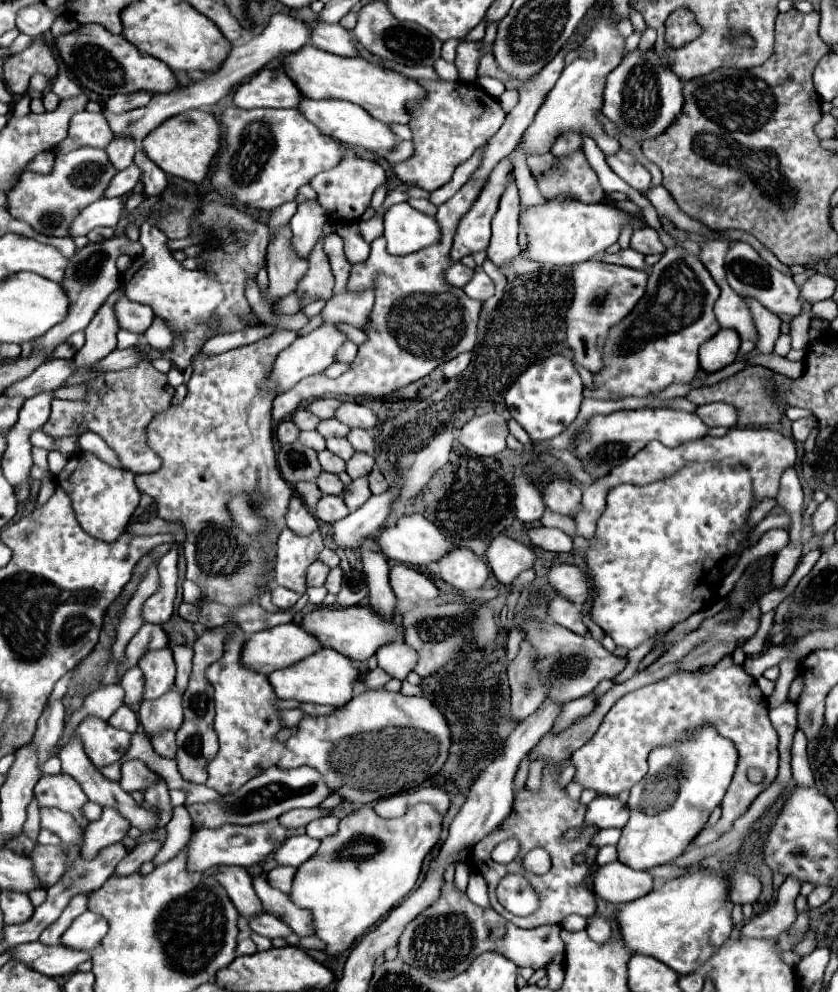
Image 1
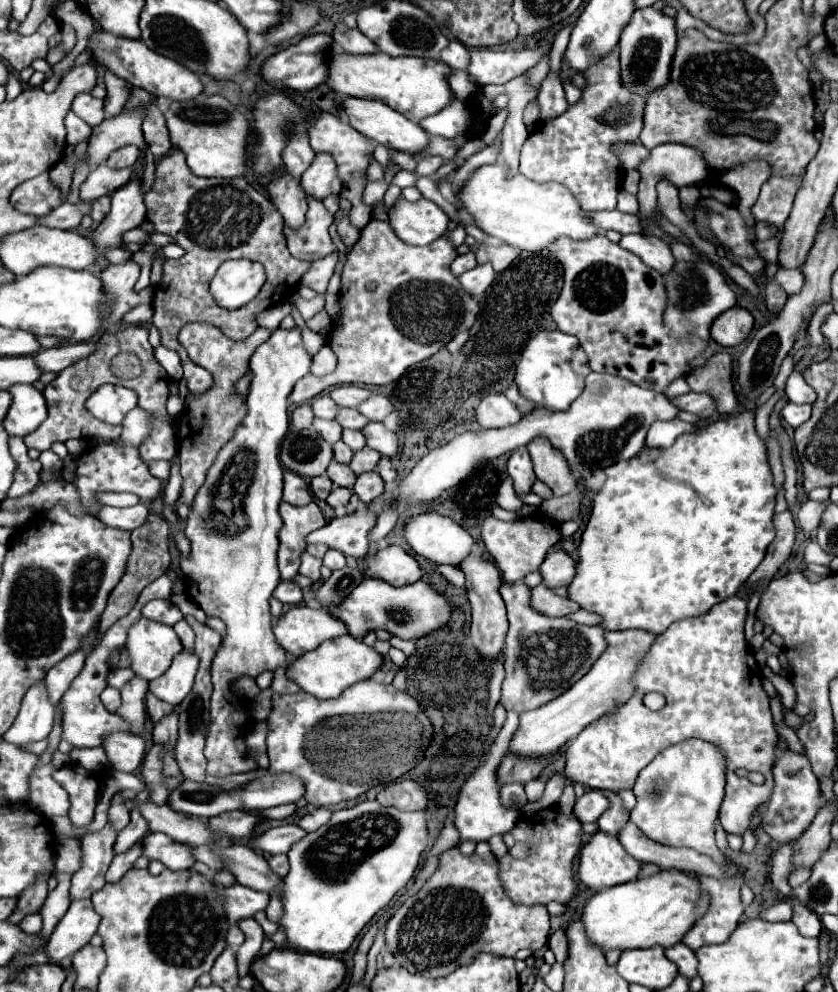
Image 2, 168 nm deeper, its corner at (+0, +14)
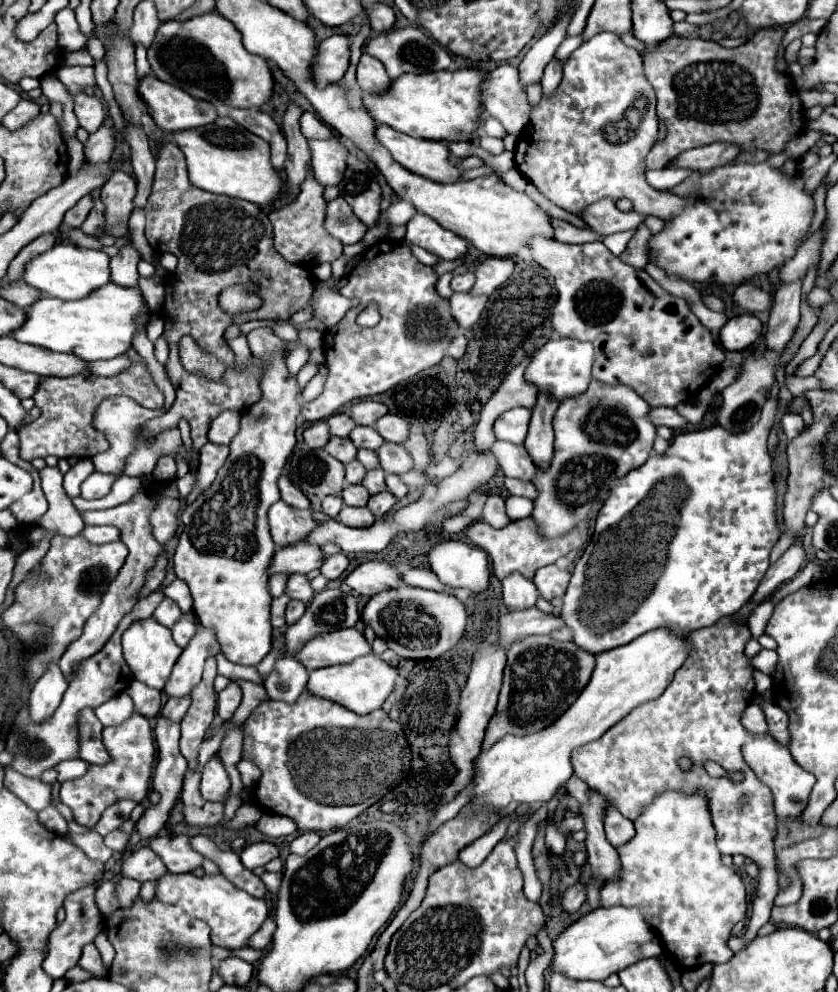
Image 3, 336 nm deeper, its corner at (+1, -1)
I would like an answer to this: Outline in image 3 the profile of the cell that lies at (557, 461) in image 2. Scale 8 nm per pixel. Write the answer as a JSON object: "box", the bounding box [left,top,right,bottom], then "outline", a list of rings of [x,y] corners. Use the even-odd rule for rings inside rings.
{"box":[526,396,558,470],"outline":[[[538,396],[538,402],[532,410],[532,420],[530,420],[530,430],[526,436],[526,452],[530,454],[532,462],[540,470],[548,470],[550,462],[554,458],[552,454],[552,442],[554,442],[554,430],[552,430],[552,416],[556,412],[558,404],[550,404],[546,396]]]}

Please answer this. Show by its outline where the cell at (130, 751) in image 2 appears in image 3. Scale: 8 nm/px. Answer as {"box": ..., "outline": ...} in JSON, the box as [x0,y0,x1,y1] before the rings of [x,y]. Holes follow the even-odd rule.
{"box":[80,708,110,764],"outline":[[[90,708],[80,712],[80,758],[90,764],[108,764],[110,756],[102,744],[102,724]]]}

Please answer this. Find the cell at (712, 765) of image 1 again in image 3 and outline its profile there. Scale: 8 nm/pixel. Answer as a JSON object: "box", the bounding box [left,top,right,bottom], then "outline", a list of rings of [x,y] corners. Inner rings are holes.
{"box":[600,790,746,968],"outline":[[[666,790],[658,794],[634,820],[636,836],[630,844],[618,848],[622,862],[622,876],[618,882],[610,882],[600,890],[600,902],[604,908],[610,906],[636,906],[642,908],[646,920],[660,936],[666,954],[680,968],[698,968],[702,964],[726,962],[732,958],[728,948],[728,938],[738,920],[746,916],[746,890],[740,876],[722,864],[720,852],[716,848],[716,830],[712,824],[712,814],[706,804],[706,794],[702,790],[684,794],[682,790]]]}

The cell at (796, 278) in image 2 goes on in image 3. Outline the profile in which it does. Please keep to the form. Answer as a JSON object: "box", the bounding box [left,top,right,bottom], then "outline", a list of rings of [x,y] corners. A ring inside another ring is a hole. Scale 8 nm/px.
{"box":[732,282,774,314],"outline":[[[748,282],[740,284],[734,290],[732,298],[742,310],[746,310],[750,314],[756,314],[756,312],[762,312],[762,310],[770,310],[774,306],[774,296],[770,292],[758,288],[754,284],[748,284]]]}

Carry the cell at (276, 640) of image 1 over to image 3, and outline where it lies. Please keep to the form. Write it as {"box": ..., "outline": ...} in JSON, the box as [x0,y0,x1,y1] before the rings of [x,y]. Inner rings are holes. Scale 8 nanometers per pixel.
{"box":[294,628,370,670],"outline":[[[342,628],[306,640],[294,658],[306,670],[316,670],[324,666],[352,662],[368,652],[370,644],[356,628]]]}

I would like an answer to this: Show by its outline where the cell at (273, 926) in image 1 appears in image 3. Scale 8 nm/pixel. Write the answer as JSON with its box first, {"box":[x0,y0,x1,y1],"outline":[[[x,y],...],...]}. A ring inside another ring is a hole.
{"box":[156,874,268,950],"outline":[[[166,874],[156,884],[156,898],[166,904],[178,904],[188,916],[206,920],[212,930],[212,944],[238,950],[246,948],[250,936],[262,926],[268,916],[266,900],[252,898],[250,894],[234,888],[222,874],[196,878],[194,874]]]}

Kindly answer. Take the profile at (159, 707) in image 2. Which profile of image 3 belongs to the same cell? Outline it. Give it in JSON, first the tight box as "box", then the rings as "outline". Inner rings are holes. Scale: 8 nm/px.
{"box":[124,680,162,718],"outline":[[[134,680],[126,690],[124,690],[132,702],[134,702],[134,710],[146,718],[156,718],[160,708],[162,708],[162,694],[160,690],[154,690],[150,686],[144,686],[142,682]]]}

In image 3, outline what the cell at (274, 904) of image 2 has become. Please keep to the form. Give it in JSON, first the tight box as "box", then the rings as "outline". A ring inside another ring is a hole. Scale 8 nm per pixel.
{"box":[262,872,282,896],"outline":[[[264,872],[264,874],[262,874],[262,882],[266,884],[266,888],[268,888],[268,892],[270,892],[272,896],[278,896],[280,880],[282,880],[282,872]]]}

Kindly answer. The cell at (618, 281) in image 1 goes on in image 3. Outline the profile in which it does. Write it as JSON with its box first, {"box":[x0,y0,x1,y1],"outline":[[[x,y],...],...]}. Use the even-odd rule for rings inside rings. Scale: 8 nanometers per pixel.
{"box":[530,236,724,408],"outline":[[[536,236],[530,244],[530,252],[534,260],[554,276],[558,288],[558,302],[552,314],[554,332],[560,338],[574,338],[594,344],[596,352],[592,378],[612,386],[630,386],[652,408],[658,408],[694,400],[720,370],[720,364],[724,362],[724,348],[716,344],[710,330],[700,324],[700,320],[690,312],[688,304],[676,296],[670,296],[644,270],[624,264],[602,242],[564,244]]]}

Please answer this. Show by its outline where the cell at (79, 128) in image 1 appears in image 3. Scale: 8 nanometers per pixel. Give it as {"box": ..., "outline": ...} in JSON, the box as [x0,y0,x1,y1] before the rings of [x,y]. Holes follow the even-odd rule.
{"box":[74,92,106,134],"outline":[[[84,92],[74,98],[74,114],[80,122],[80,128],[84,128],[90,134],[96,132],[106,118],[104,104],[96,96],[88,96]]]}

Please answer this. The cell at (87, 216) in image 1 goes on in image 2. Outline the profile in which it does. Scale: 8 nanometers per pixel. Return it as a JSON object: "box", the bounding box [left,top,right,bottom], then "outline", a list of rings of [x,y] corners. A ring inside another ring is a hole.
{"box":[39,201,91,229],"outline":[[[83,201],[81,205],[71,205],[71,203],[61,203],[55,211],[39,217],[39,225],[45,227],[55,227],[55,229],[77,229],[81,223],[81,217],[91,211],[91,203]]]}

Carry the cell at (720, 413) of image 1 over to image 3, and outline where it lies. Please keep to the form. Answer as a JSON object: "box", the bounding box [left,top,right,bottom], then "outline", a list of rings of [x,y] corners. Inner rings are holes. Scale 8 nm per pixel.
{"box":[650,408,688,430],"outline":[[[652,408],[650,420],[656,426],[668,426],[668,428],[674,428],[674,430],[682,430],[688,424],[688,420],[684,416],[680,416],[674,408]]]}

